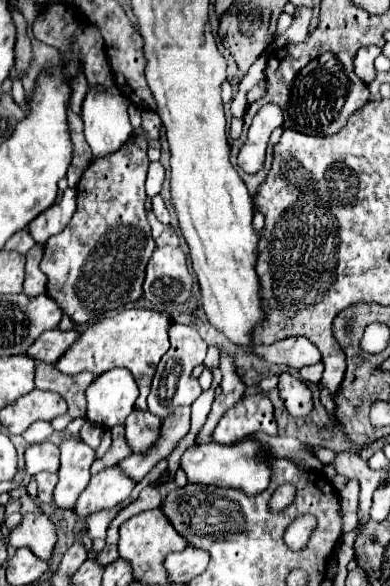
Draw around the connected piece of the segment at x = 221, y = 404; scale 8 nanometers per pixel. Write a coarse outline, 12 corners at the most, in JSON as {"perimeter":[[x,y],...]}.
{"perimeter":[[221,353],[223,395],[213,401],[207,423],[195,444],[211,442],[211,431],[223,413],[239,403],[247,385],[241,381],[233,357]]}

